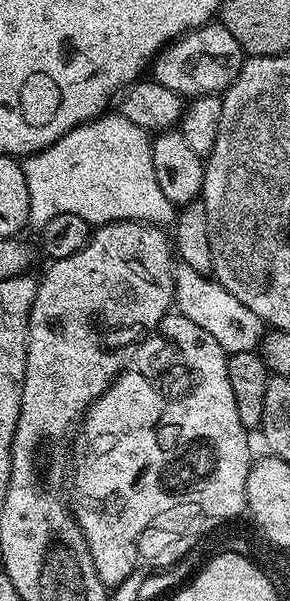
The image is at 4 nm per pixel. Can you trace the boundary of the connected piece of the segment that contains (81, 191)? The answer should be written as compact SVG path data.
M110 112L72 128L48 148L29 155L22 162L22 171L28 180L31 227L40 228L48 224L48 220L60 212L73 212L95 227L108 222L148 222L159 228L173 227L176 207L168 200L168 196L164 196L164 192L160 192L160 184L156 184L156 168L152 168L151 135L132 124L132 120L123 118L121 113Z

